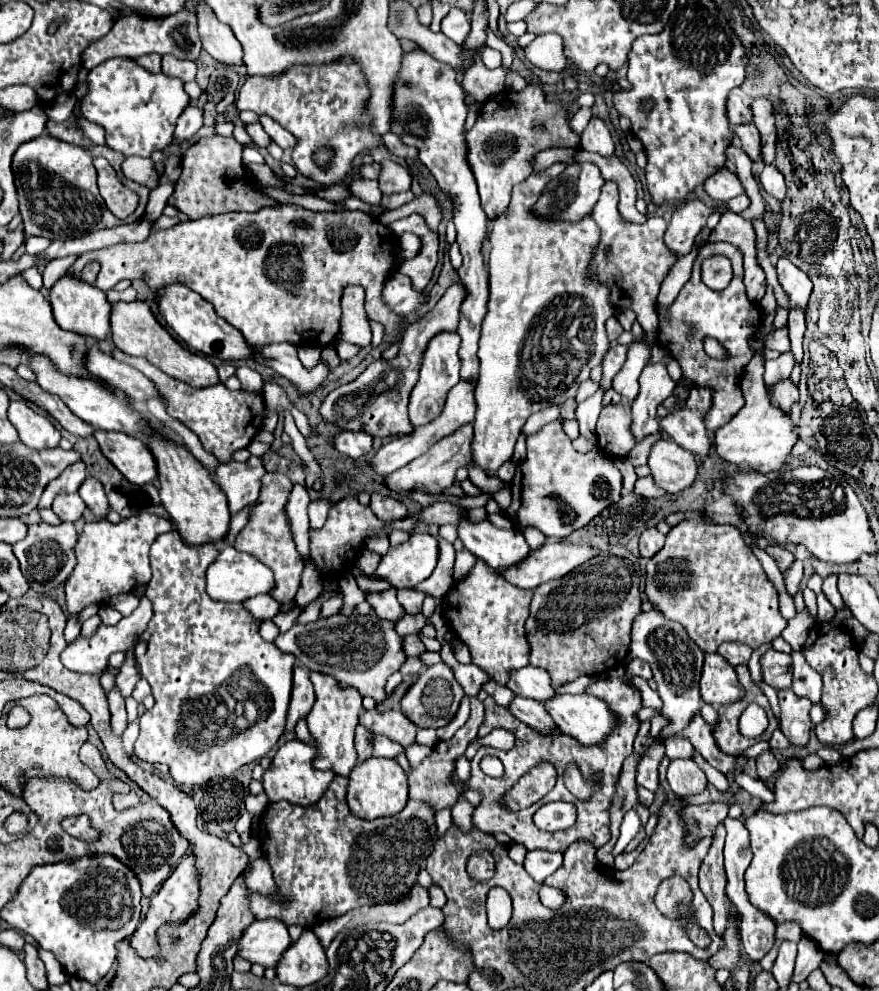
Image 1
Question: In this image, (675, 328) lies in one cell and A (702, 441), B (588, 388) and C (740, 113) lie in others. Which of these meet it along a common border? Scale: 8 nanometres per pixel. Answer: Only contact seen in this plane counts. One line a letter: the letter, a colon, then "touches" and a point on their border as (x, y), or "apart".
A: touches (709, 408)
B: apart
C: apart

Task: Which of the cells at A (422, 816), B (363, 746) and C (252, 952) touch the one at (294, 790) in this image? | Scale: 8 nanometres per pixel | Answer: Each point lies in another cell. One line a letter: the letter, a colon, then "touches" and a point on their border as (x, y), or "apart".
A: touches (306, 805)
B: apart
C: apart

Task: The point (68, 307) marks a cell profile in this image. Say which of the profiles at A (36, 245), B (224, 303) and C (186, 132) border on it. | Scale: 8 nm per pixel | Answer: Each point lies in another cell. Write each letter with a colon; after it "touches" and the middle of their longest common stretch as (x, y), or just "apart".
A: apart
B: touches (98, 288)
C: apart

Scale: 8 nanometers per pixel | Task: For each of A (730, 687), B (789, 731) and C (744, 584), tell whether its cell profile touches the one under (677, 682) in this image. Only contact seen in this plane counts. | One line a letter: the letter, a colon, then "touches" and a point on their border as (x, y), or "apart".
A: touches (699, 680)
B: apart
C: touches (683, 627)

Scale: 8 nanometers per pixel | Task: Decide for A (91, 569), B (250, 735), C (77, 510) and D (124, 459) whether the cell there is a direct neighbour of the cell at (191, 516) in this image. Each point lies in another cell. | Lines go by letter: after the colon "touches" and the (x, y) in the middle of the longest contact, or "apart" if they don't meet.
A: touches (172, 522)
B: touches (192, 546)
C: apart
D: touches (155, 460)

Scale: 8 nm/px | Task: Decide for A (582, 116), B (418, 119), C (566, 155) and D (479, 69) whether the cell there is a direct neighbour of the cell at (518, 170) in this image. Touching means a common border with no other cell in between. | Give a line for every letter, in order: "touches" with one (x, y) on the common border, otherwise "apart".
A: touches (583, 128)
B: touches (474, 177)
C: touches (548, 148)
D: touches (494, 94)

